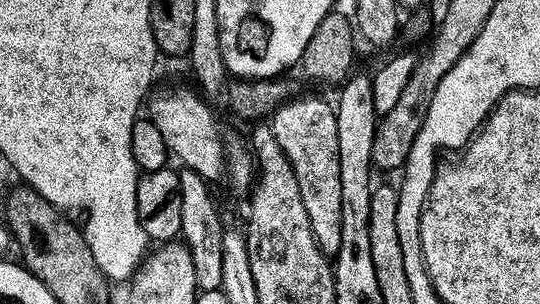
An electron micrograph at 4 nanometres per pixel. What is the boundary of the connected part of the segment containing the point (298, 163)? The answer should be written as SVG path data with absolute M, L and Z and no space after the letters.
M294 98L284 104L272 118L271 130L276 136L280 148L284 148L285 155L296 172L297 182L302 184L304 208L310 206L308 216L312 220L314 235L318 238L320 248L328 256L337 255L342 235L342 209L344 208L343 189L340 177L339 154L339 122L335 107L318 98Z

